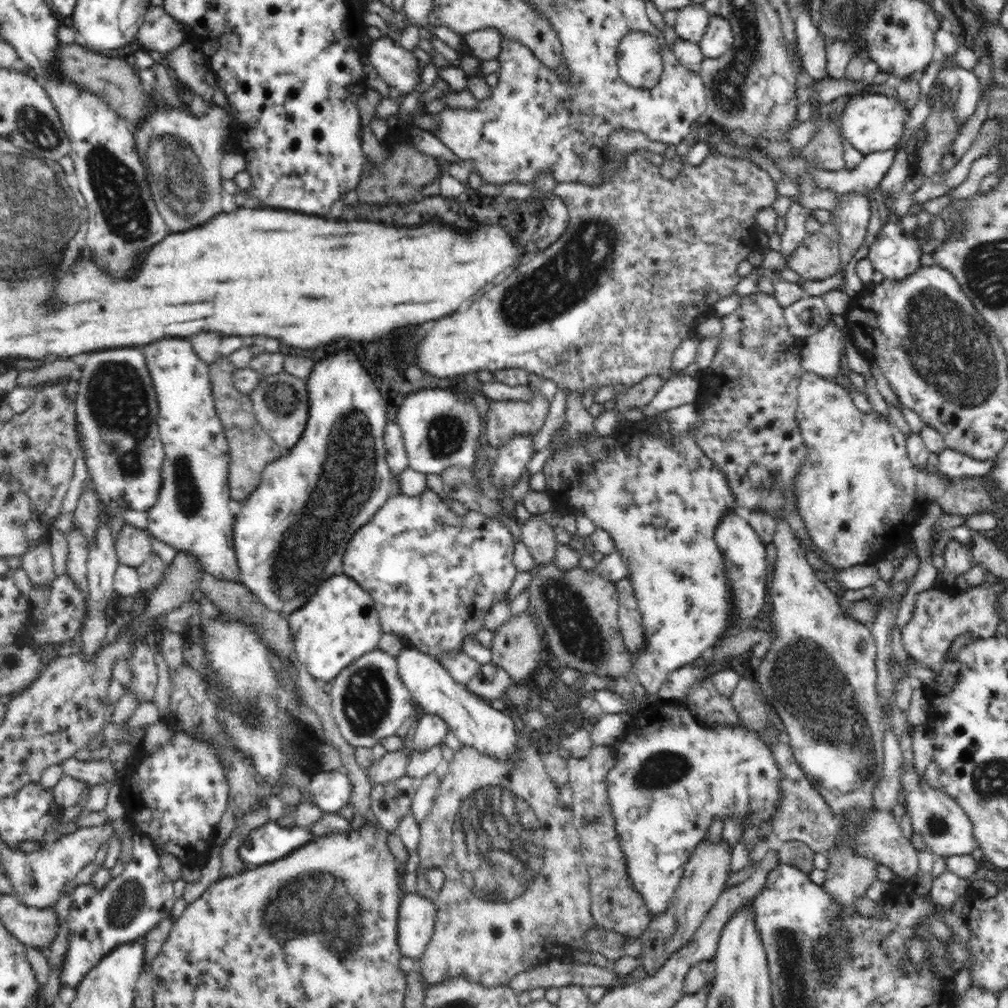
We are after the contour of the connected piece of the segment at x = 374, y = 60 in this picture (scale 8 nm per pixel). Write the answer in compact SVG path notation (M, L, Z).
M382 36L373 41L368 52L370 64L389 86L398 90L402 98L420 82L418 59L390 37Z

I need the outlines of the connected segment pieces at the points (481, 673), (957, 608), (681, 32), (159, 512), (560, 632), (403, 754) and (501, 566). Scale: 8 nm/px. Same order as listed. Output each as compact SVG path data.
M490 662L481 665L478 672L465 684L465 687L472 694L490 702L501 698L503 692L514 682L503 668Z
M978 585L963 594L953 589L934 587L917 596L916 609L912 618L901 628L904 650L908 656L928 667L939 667L947 656L953 640L964 633L972 633L974 638L987 639L998 636L997 626L1003 621L997 613L997 596L989 585Z
M691 4L678 11L678 17L674 22L674 30L682 40L690 43L700 43L711 15L704 9L703 4Z
M172 338L142 346L140 348L146 359L146 367L152 377L158 401L158 430L162 441L165 460L162 466L162 488L158 494L158 502L146 510L148 530L152 537L158 539L176 551L190 551L202 563L204 572L217 579L238 581L239 576L235 548L233 546L234 518L230 510L231 490L229 489L228 472L230 469L230 445L220 415L216 411L212 394L209 366L194 352L188 338Z
M554 563L535 565L527 587L529 613L548 638L546 647L560 666L598 676L630 677L632 653L626 648L618 626L619 594L614 581L580 565L562 571Z
M407 740L406 748L386 753L386 755L372 763L367 769L368 778L372 785L392 782L397 778L406 776L406 765L411 748Z
M524 472L523 476L514 484L514 486L504 486L500 490L502 492L502 500L495 501L499 504L503 516L500 515L484 515L474 510L469 510L468 514L460 516L452 510L450 506L428 488L426 492L422 492L420 496L407 496L400 493L398 496L392 496L380 510L371 518L368 524L364 524L362 528L350 538L346 547L342 569L345 575L353 578L366 593L374 600L376 611L378 612L379 621L383 633L392 633L402 638L407 644L416 647L418 650L433 656L440 656L444 652L462 651L462 642L468 636L475 636L479 630L484 629L484 616L497 604L500 603L506 596L508 589L512 586L518 570L514 565L514 548L515 543L512 534L510 534L510 526L516 522L516 504L517 501L523 503L523 499L531 492L531 475Z

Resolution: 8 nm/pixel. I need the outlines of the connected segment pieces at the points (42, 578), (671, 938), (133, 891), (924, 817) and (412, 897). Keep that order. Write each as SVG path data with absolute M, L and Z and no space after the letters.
M42 542L37 547L28 549L22 556L23 568L34 585L48 585L58 576L53 569L53 556L49 546Z
M709 839L698 843L686 863L680 886L674 890L674 896L666 906L666 912L652 919L647 930L641 934L642 966L647 973L646 976L656 974L674 952L678 952L682 946L686 946L686 943L692 940L694 931L702 924L704 917L724 890L723 886L730 871L730 862L730 847L723 839L717 843L710 843Z
M135 832L133 833L132 859L125 864L120 875L111 878L101 890L98 887L94 889L92 883L73 888L73 907L64 924L70 934L70 945L64 958L61 988L66 988L66 986L77 988L80 982L84 980L84 976L98 964L98 961L110 954L114 948L144 938L145 934L150 932L160 920L170 915L177 899L174 897L174 881L163 871L159 855L152 839L146 833Z
M902 764L899 781L906 796L905 808L910 816L913 832L919 834L919 838L927 844L935 856L970 855L973 850L979 848L968 815L943 787L932 787L926 777L920 779L914 765L906 767Z
M403 893L398 906L398 943L401 954L420 959L430 943L436 924L436 905L420 893Z

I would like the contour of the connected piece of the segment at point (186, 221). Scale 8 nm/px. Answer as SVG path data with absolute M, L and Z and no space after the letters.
M149 87L146 88L146 91L149 93L149 100L153 102L154 114L146 122L135 127L133 135L136 150L139 157L142 158L141 163L146 172L146 180L150 184L158 212L164 222L170 226L172 232L182 232L182 230L188 230L190 226L198 227L210 220L215 214L223 212L220 205L220 192L223 190L222 181L224 178L221 175L220 159L222 148L229 138L234 117L226 108L212 104L206 115L198 117L190 110L186 111L181 107L173 108L168 105L160 95L154 93L154 90L150 90Z

